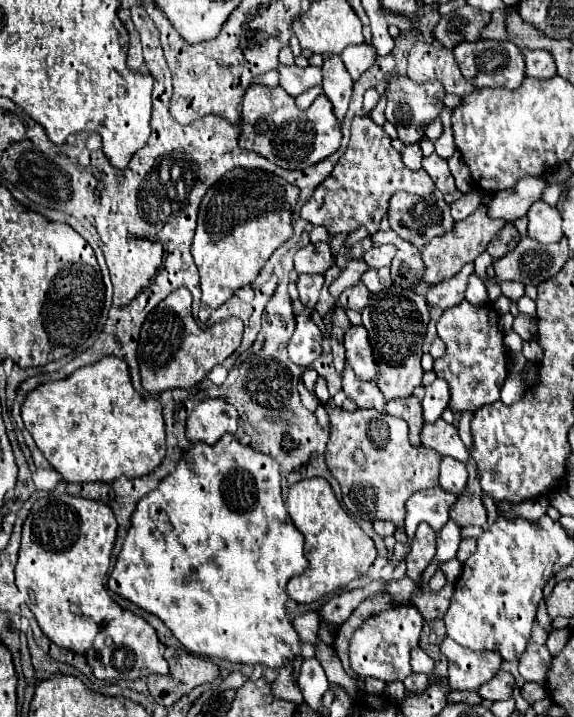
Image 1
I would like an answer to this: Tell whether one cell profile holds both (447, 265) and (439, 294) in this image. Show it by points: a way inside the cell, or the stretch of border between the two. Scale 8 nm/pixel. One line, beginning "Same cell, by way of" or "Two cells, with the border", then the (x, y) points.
Two cells, with the border (425, 289), (429, 288), (429, 286), (434, 286), (436, 283), (441, 283), (444, 279), (457, 275), (464, 265), (474, 262)

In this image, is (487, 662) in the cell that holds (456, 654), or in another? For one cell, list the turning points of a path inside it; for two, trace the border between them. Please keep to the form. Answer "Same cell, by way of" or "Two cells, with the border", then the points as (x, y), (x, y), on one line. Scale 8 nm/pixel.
Same cell, by way of (471, 657)

